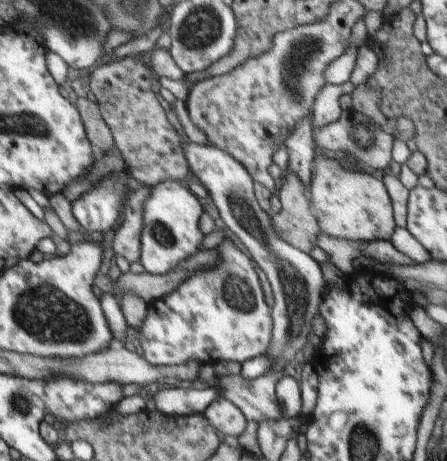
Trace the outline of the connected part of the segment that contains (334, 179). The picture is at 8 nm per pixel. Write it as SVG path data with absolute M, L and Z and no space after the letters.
M318 153L313 160L307 197L322 233L346 241L390 240L395 228L391 199L383 181L370 174L344 169L335 156Z

